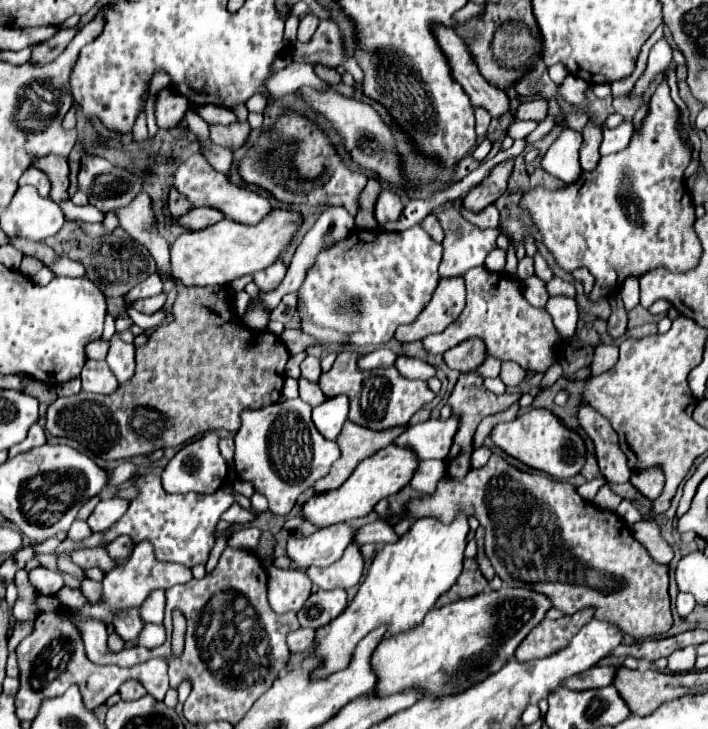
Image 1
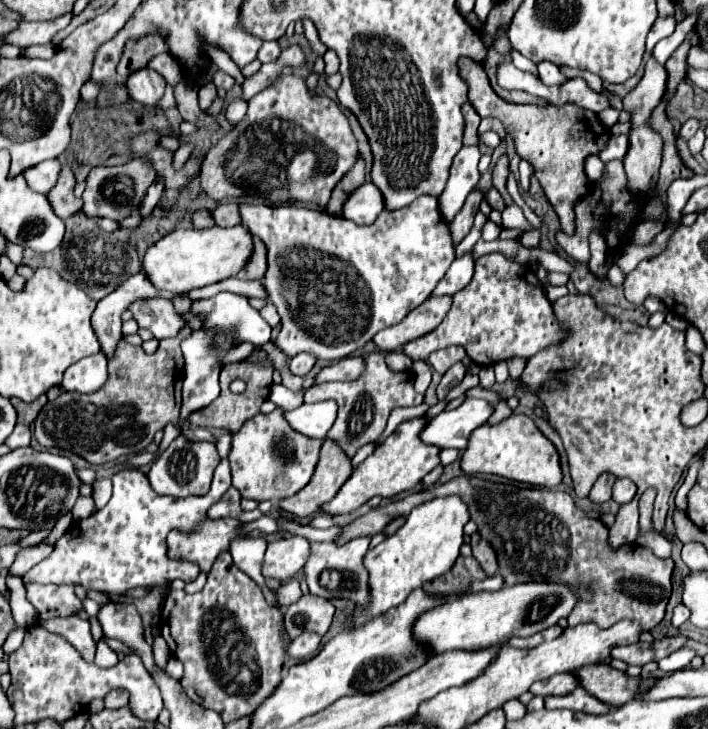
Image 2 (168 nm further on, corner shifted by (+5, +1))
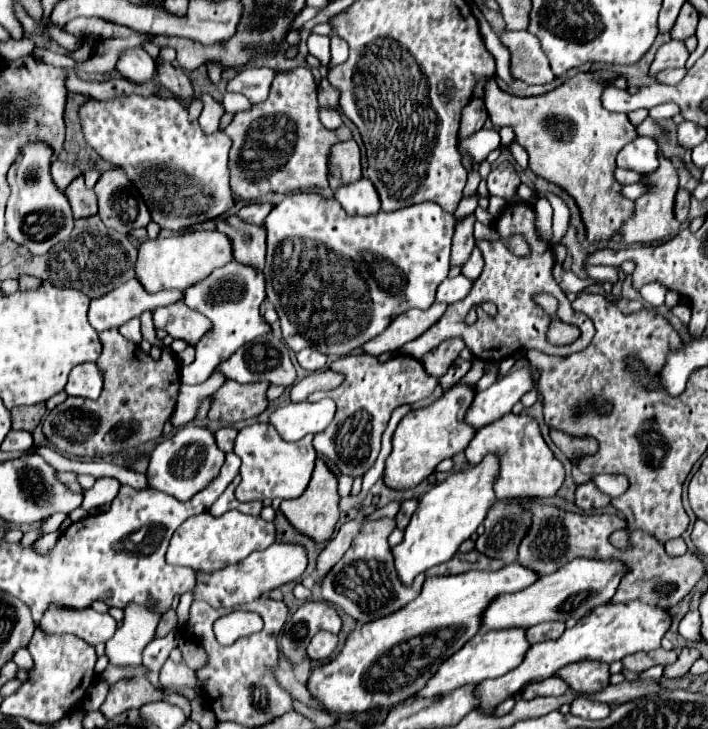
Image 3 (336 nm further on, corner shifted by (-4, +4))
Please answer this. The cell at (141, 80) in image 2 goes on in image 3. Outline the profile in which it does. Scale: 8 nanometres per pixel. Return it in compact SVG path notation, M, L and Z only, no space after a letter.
M133 47L133 49L125 49L119 55L115 69L127 79L143 83L155 77L157 65L153 63L153 57L149 57L149 53L143 47Z

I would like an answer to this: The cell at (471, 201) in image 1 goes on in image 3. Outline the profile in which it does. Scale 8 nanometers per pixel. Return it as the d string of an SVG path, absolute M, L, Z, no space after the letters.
M469 215L465 219L461 219L455 225L455 233L453 233L453 243L451 243L451 265L453 267L461 267L467 263L473 247L475 247L475 239L473 239L473 223L475 217Z

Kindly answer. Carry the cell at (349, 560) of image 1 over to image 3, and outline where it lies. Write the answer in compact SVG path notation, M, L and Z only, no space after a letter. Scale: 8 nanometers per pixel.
M365 519L361 525L361 533L353 539L349 551L327 573L327 577L321 583L325 601L341 607L347 615L351 615L361 625L387 617L397 609L405 607L409 601L413 601L419 595L423 587L425 575L419 575L411 587L399 581L397 571L393 567L391 547L387 543L387 537L391 535L393 529L395 529L395 519L377 519L377 521Z

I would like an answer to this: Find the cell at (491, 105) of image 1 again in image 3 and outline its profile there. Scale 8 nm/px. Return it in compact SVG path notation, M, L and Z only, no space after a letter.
M603 67L593 73L577 73L553 91L537 97L513 97L501 91L495 79L485 87L485 107L493 125L507 125L515 131L517 143L523 145L529 155L529 169L537 177L569 191L581 209L591 243L607 241L611 233L619 231L621 223L633 215L633 203L623 197L623 185L615 179L613 171L617 153L637 137L637 127L627 115L611 113L601 105L605 83L615 79L619 79L619 73Z

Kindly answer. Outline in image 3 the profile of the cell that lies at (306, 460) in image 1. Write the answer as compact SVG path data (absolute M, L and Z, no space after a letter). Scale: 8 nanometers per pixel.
M255 423L243 427L235 439L233 453L241 457L241 477L243 481L235 489L235 497L241 501L253 499L297 499L303 495L309 485L313 467L315 467L315 449L311 443L311 435L295 443L285 443L269 423Z

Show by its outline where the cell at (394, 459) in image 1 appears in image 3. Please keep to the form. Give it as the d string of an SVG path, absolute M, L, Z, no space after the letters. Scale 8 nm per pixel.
M457 383L453 389L445 391L431 405L407 413L395 429L393 435L393 451L387 459L387 467L383 473L383 481L391 489L409 489L419 485L425 477L429 477L435 467L443 461L461 453L467 443L473 439L475 429L465 421L465 415L475 397L475 385Z

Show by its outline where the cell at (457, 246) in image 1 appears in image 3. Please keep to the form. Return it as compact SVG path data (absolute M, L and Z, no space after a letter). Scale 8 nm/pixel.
M457 275L455 279L445 279L437 289L437 301L447 303L447 305L457 303L471 291L471 285L473 281L465 279L463 275Z

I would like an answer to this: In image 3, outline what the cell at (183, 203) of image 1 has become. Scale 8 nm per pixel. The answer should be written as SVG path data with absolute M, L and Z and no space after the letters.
M229 217L217 223L217 231L229 235L233 257L239 263L249 263L251 267L263 269L265 265L265 227L245 223L239 217Z

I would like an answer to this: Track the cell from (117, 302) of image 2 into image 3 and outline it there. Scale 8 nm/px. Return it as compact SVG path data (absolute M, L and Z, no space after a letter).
M131 279L107 295L91 299L89 323L95 331L121 327L129 319L139 317L143 311L155 311L157 307L175 303L179 299L181 291L159 291L151 295L137 283L137 279Z

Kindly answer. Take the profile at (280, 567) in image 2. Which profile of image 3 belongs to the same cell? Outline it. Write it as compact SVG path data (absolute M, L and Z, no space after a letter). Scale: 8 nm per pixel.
M273 543L265 551L253 551L251 555L243 557L237 563L231 563L219 571L205 573L205 571L195 571L197 583L193 587L193 601L205 601L211 607L219 609L231 609L243 603L251 603L253 599L259 599L261 595L289 583L297 581L307 567L307 555L305 549L299 545L287 545L287 543Z

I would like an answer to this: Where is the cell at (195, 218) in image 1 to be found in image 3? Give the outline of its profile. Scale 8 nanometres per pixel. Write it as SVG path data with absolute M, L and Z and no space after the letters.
M257 201L257 203L251 203L247 207L241 207L239 209L239 217L245 219L247 223L257 223L257 225L263 225L265 223L265 217L269 215L269 211L273 209L275 205L271 201Z

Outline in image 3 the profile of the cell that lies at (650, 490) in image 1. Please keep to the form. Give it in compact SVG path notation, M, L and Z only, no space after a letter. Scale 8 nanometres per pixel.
M595 475L591 477L591 481L599 491L603 491L609 497L617 497L625 493L625 487L629 485L623 475Z

